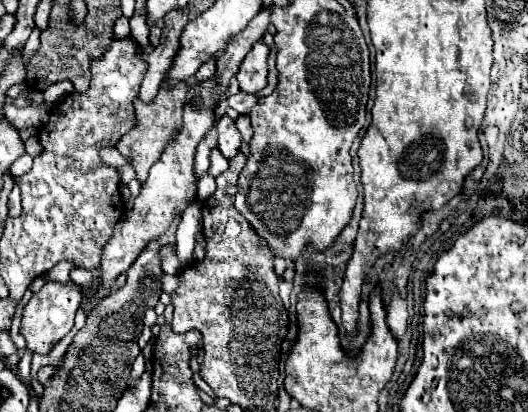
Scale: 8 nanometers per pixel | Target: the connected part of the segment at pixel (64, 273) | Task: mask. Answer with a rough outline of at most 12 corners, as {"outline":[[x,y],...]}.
{"outline":[[56,264],[46,272],[46,280],[70,282],[70,270],[76,264]]}

